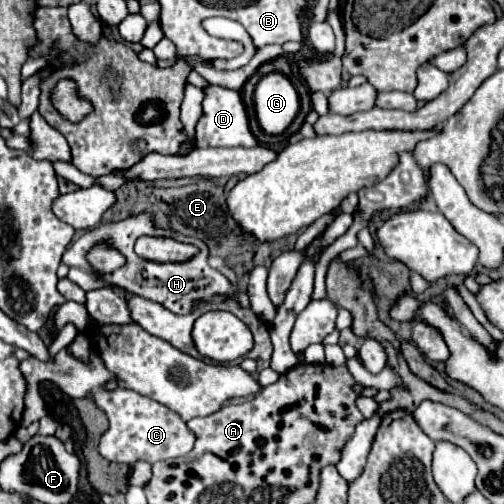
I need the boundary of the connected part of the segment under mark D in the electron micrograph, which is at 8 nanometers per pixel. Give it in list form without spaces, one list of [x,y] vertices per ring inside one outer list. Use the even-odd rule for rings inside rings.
[[[208,84],[202,88],[204,100],[202,100],[202,116],[196,124],[196,144],[200,148],[206,146],[242,146],[242,148],[252,148],[256,146],[256,138],[250,132],[248,126],[248,116],[242,104],[242,96],[238,90],[230,90],[224,86]]]

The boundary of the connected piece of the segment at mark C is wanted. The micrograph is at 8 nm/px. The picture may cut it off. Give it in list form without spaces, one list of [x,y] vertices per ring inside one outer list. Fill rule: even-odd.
[[[122,384],[114,392],[100,388],[92,394],[92,398],[110,420],[110,428],[100,438],[98,446],[100,454],[110,462],[122,462],[130,466],[136,460],[146,460],[154,464],[158,460],[182,456],[194,446],[194,436],[188,432],[186,422],[176,412],[146,396],[140,396],[138,392],[122,388]]]

